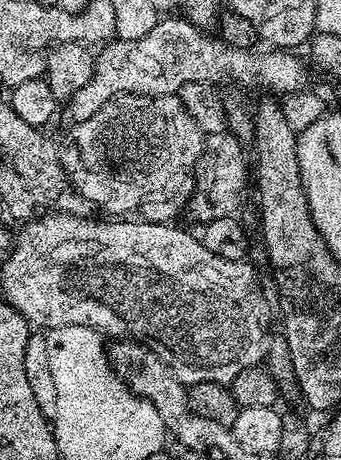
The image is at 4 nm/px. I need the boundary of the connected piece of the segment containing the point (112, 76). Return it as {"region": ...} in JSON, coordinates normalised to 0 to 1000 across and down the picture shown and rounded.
{"region":[[[510,35],[478,37],[457,52],[457,61],[434,70],[425,85],[437,98],[455,100],[452,137],[443,139],[440,152],[405,137],[411,93],[399,87],[328,87],[296,102],[299,113],[290,111],[279,120],[270,170],[202,213],[185,237],[182,254],[188,252],[199,270],[217,272],[258,261],[340,207],[419,204],[455,213],[472,204],[522,204],[540,183],[566,178],[651,183],[660,170],[677,170],[692,185],[713,187],[721,196],[795,196],[798,202],[815,204],[804,209],[868,202],[900,185],[900,137],[886,137],[871,126],[871,115],[824,104],[680,104],[625,72],[566,57],[540,35],[499,37]]]}

